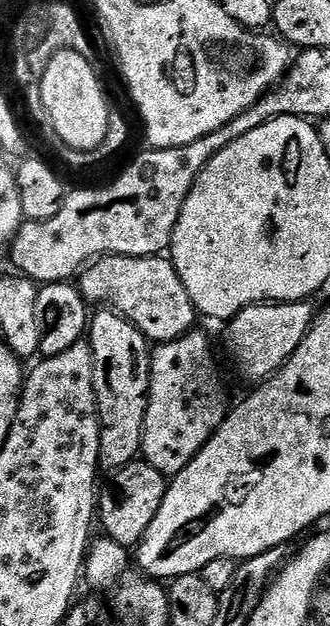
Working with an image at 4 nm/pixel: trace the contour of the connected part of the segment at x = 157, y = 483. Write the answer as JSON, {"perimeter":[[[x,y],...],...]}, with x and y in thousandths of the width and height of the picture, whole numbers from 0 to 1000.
{"perimeter":[[[436,733],[400,736],[391,743],[352,751],[339,757],[342,770],[309,780],[300,788],[300,839],[315,856],[348,867],[382,874],[409,874],[433,861],[445,842],[458,842],[458,829],[482,823],[482,810],[494,804],[494,791],[506,764],[470,746],[458,746]]]}

